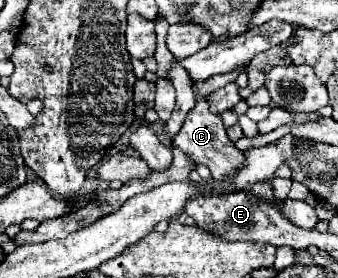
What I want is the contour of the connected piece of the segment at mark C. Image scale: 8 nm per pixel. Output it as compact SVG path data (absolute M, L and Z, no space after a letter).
M197 95L195 109L191 109L191 113L187 113L179 133L173 137L171 143L175 147L179 147L183 153L187 153L189 157L193 157L195 163L205 163L211 169L211 175L215 179L233 175L241 165L241 151L231 143L231 139L227 137L223 119L217 113L211 111L209 99L203 97L203 95Z

